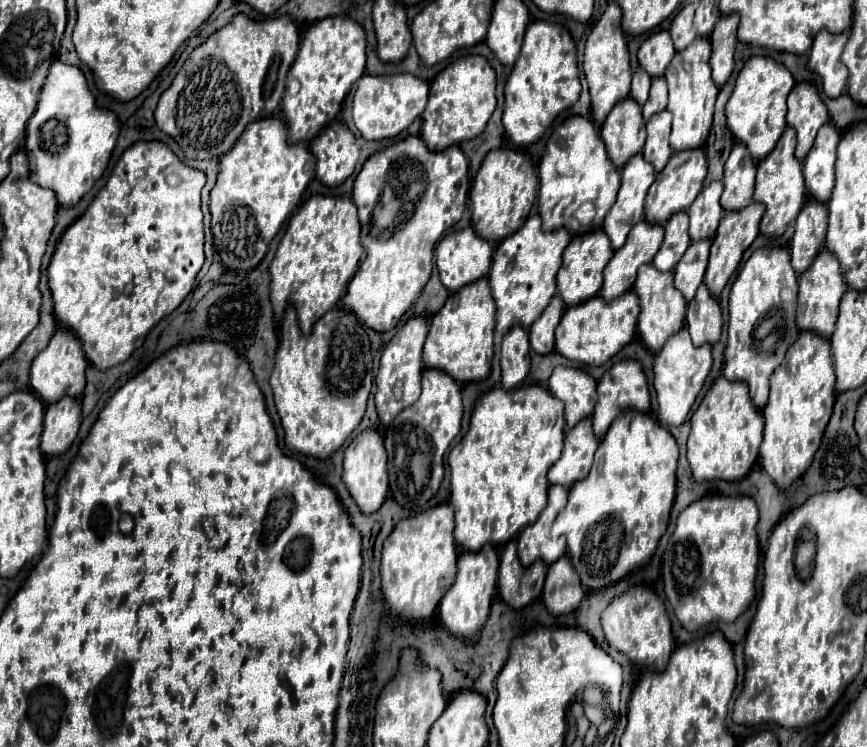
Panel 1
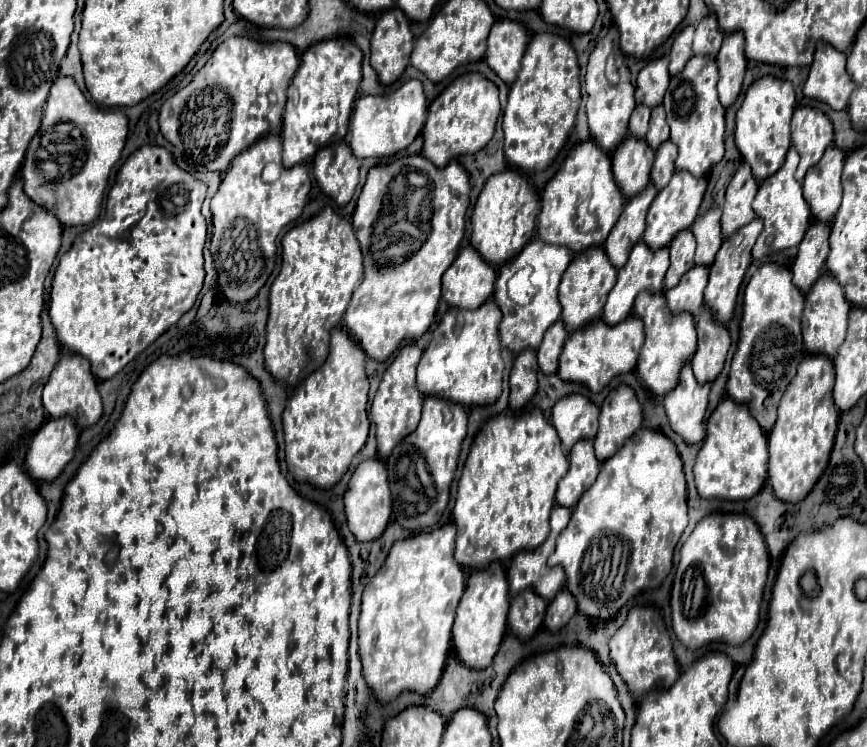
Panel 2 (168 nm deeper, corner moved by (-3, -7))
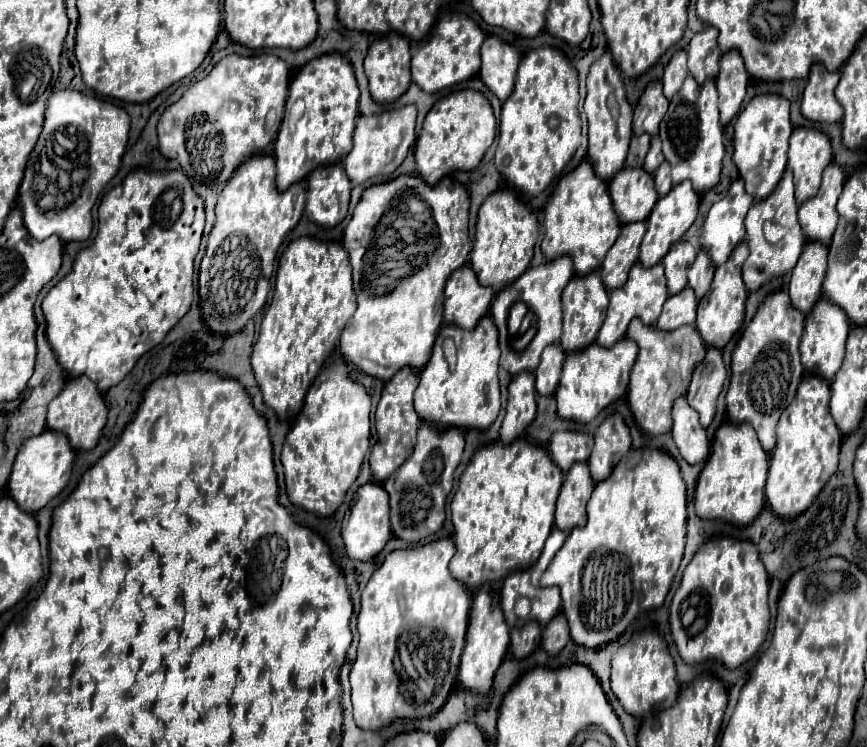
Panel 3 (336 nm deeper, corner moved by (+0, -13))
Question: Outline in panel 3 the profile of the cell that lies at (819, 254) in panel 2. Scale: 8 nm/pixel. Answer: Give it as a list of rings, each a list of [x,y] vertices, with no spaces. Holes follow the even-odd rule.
[[[806,243],[790,279],[792,307],[804,315],[812,311],[816,299],[822,297],[822,281],[826,275],[828,247],[822,243]]]

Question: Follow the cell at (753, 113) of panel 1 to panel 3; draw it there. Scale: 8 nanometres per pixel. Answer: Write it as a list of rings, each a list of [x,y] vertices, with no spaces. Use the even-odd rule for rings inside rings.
[[[756,95],[734,123],[734,163],[746,183],[746,191],[756,199],[766,199],[786,169],[788,139],[792,133],[790,101],[780,95]]]

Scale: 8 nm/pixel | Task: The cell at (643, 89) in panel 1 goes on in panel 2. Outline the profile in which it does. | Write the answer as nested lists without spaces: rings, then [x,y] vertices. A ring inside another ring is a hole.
[[[637,105],[631,121],[629,121],[629,133],[635,133],[635,137],[645,137],[647,133],[647,123],[649,123],[649,107],[647,105]]]

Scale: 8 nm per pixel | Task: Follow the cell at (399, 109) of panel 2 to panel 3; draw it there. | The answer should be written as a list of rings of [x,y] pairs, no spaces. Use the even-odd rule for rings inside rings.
[[[406,105],[398,111],[386,111],[372,117],[358,117],[358,123],[354,129],[354,147],[342,159],[344,171],[352,181],[352,185],[360,185],[376,175],[392,175],[402,165],[410,147],[416,141],[414,123],[416,123],[414,105]]]

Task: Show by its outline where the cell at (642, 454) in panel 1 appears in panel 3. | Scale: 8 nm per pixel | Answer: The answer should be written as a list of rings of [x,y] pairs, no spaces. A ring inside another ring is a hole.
[[[630,449],[612,475],[596,483],[588,501],[586,527],[576,527],[568,533],[564,547],[540,579],[540,587],[558,585],[562,589],[562,611],[574,643],[582,647],[604,647],[618,639],[642,611],[656,609],[664,603],[684,555],[686,521],[686,485],[678,463],[668,453]]]

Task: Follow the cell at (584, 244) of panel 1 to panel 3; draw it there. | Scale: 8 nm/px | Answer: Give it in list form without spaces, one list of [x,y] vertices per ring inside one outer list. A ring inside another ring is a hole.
[[[594,271],[584,277],[572,277],[562,293],[562,305],[564,305],[564,333],[560,339],[560,345],[564,351],[580,351],[588,347],[588,343],[596,341],[598,329],[604,323],[606,307],[608,307],[608,291],[602,285],[600,275]]]

